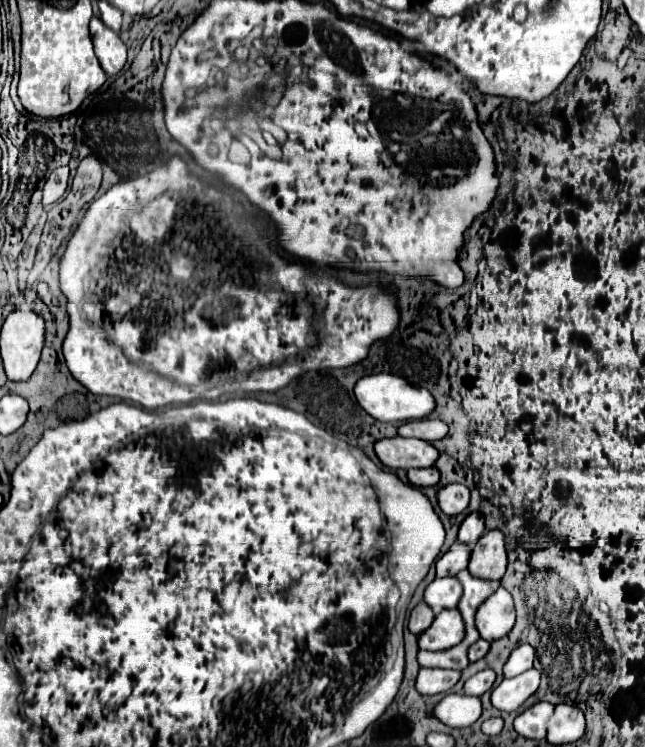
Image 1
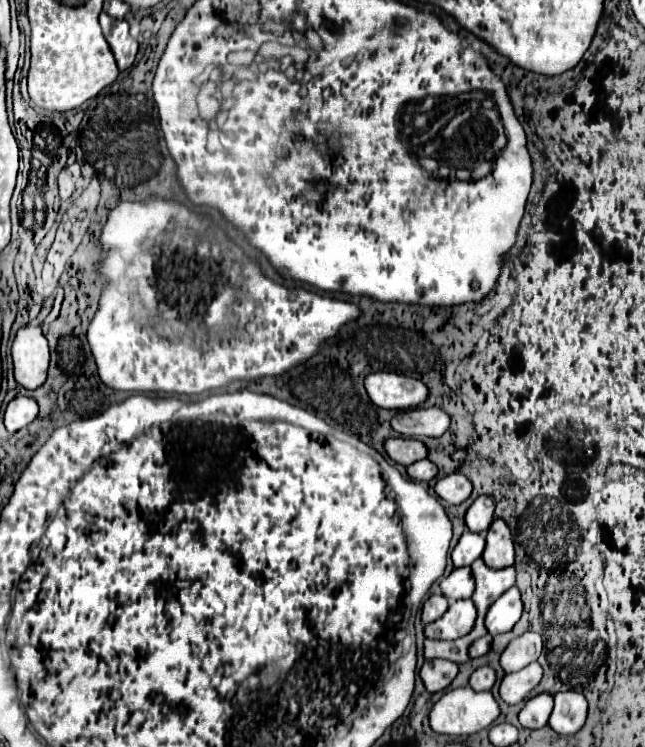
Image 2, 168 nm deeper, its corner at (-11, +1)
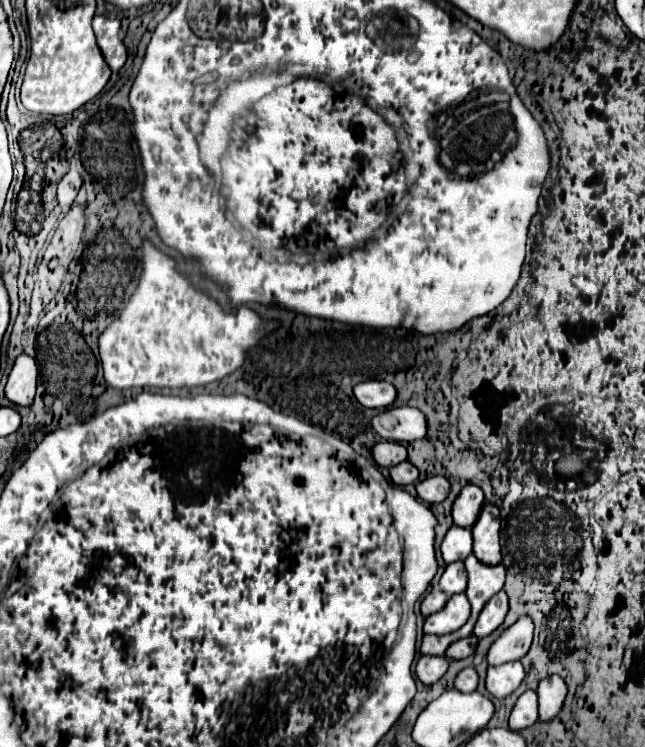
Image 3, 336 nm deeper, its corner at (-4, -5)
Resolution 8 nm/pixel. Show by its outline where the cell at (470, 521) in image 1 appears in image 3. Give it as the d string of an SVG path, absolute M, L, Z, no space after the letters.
M466 486L462 488L460 496L456 498L452 506L452 518L456 526L472 528L484 508L484 492L478 486Z

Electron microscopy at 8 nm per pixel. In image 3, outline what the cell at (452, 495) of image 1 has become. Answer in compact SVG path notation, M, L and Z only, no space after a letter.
M430 476L430 478L416 484L416 492L424 502L438 504L438 502L444 502L448 498L450 482L444 476Z

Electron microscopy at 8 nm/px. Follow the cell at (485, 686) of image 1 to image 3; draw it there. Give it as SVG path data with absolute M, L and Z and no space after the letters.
M464 668L464 670L456 676L454 686L456 686L456 690L460 690L460 692L474 692L476 686L478 686L478 674L476 674L476 670L474 670L474 668Z

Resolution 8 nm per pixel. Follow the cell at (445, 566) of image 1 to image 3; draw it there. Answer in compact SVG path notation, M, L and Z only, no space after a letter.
M452 526L440 546L442 550L442 558L446 564L452 564L452 562L462 562L464 558L468 558L472 554L472 544L474 544L474 538L472 538L472 532L468 528L460 528L460 526Z

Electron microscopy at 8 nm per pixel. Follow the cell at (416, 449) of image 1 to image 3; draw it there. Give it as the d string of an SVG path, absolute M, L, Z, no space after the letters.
M378 442L372 448L372 456L374 456L376 464L384 466L384 468L392 468L392 466L408 460L406 446L398 444L398 442Z

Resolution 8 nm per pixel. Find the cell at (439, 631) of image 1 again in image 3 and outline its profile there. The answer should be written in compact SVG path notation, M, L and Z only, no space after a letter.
M454 594L450 596L444 610L432 614L424 622L424 634L450 634L456 632L460 626L466 624L470 616L470 602L466 594Z

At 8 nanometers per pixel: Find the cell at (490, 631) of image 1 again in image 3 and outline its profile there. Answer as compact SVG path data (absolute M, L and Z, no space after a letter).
M500 590L498 594L492 596L492 600L488 600L484 610L480 612L478 622L474 626L474 636L484 638L492 634L498 626L502 626L506 614L508 614L508 596L504 590Z

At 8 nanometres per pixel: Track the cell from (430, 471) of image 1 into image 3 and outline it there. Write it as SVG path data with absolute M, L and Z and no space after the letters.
M402 462L394 468L390 468L390 478L394 484L398 486L406 486L406 484L414 484L418 480L418 468L412 466L410 462Z

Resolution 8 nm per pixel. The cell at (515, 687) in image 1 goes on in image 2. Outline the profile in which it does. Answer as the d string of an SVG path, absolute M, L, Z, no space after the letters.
M531 662L527 664L527 668L521 668L519 672L505 674L499 694L507 704L521 704L529 696L529 692L539 684L541 676L543 670L539 662Z

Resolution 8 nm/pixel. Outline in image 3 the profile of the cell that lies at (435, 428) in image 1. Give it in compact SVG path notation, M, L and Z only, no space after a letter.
M388 408L372 418L378 436L392 442L414 442L426 438L428 422L418 408Z

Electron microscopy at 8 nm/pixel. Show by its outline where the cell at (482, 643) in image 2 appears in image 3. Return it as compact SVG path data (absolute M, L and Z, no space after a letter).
M476 636L462 638L462 640L454 642L454 644L448 648L446 658L450 658L450 660L462 660L462 658L468 658L468 656L474 654L476 646L478 646L478 638L476 638Z

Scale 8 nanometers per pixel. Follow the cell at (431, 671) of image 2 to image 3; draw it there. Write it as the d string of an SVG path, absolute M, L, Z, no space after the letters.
M422 656L416 664L416 676L422 684L432 686L436 684L448 670L448 660L446 658L436 658L436 656Z

